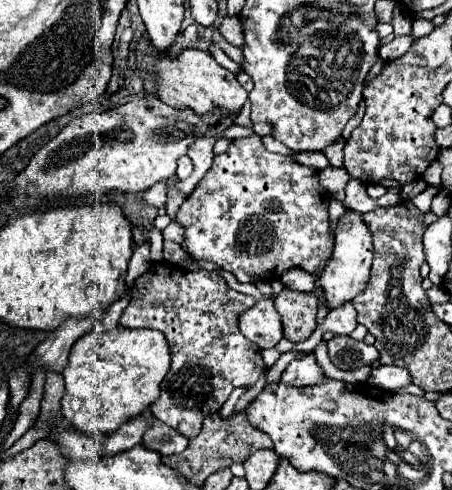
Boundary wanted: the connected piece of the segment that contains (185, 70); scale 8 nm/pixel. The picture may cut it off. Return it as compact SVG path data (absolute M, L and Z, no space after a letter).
M145 36L137 46L137 62L141 68L157 74L157 96L161 102L179 110L191 108L197 116L207 116L215 108L221 110L221 118L237 116L249 98L249 92L237 82L237 78L229 70L221 68L209 52L187 48L177 58L165 58Z

